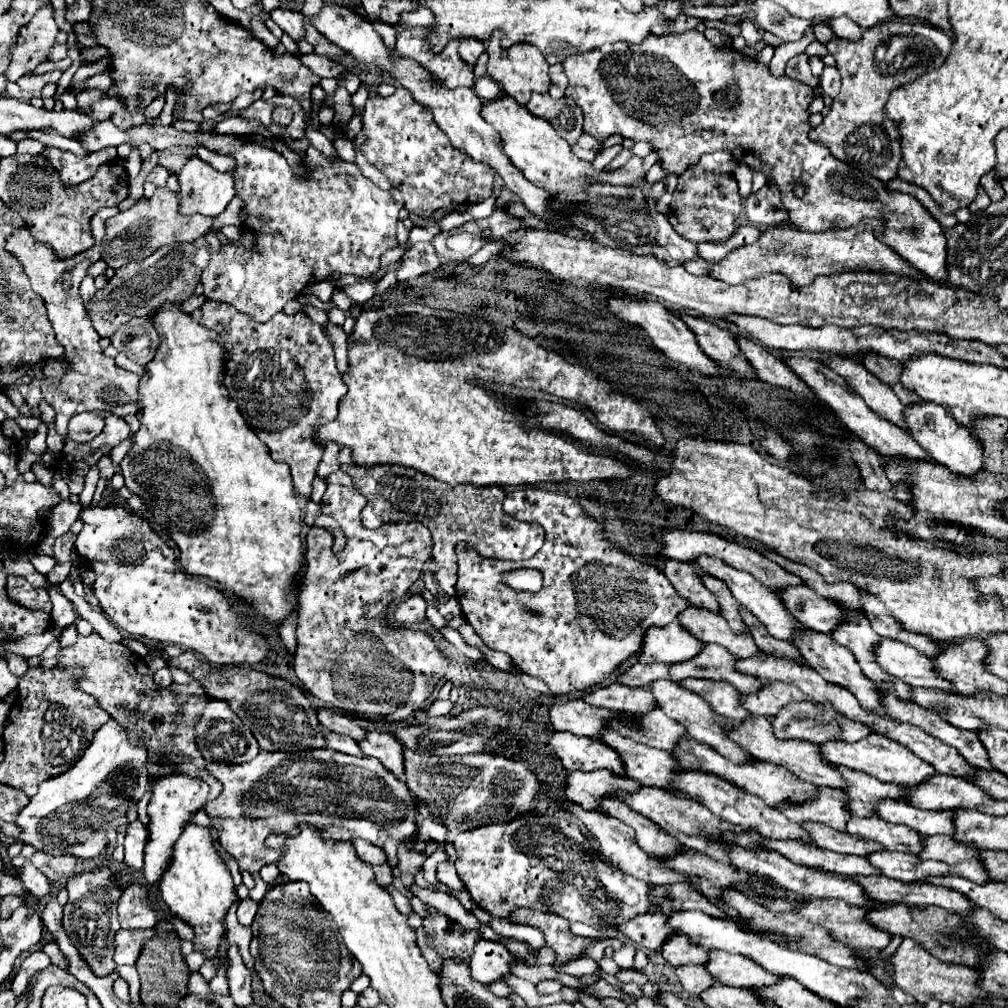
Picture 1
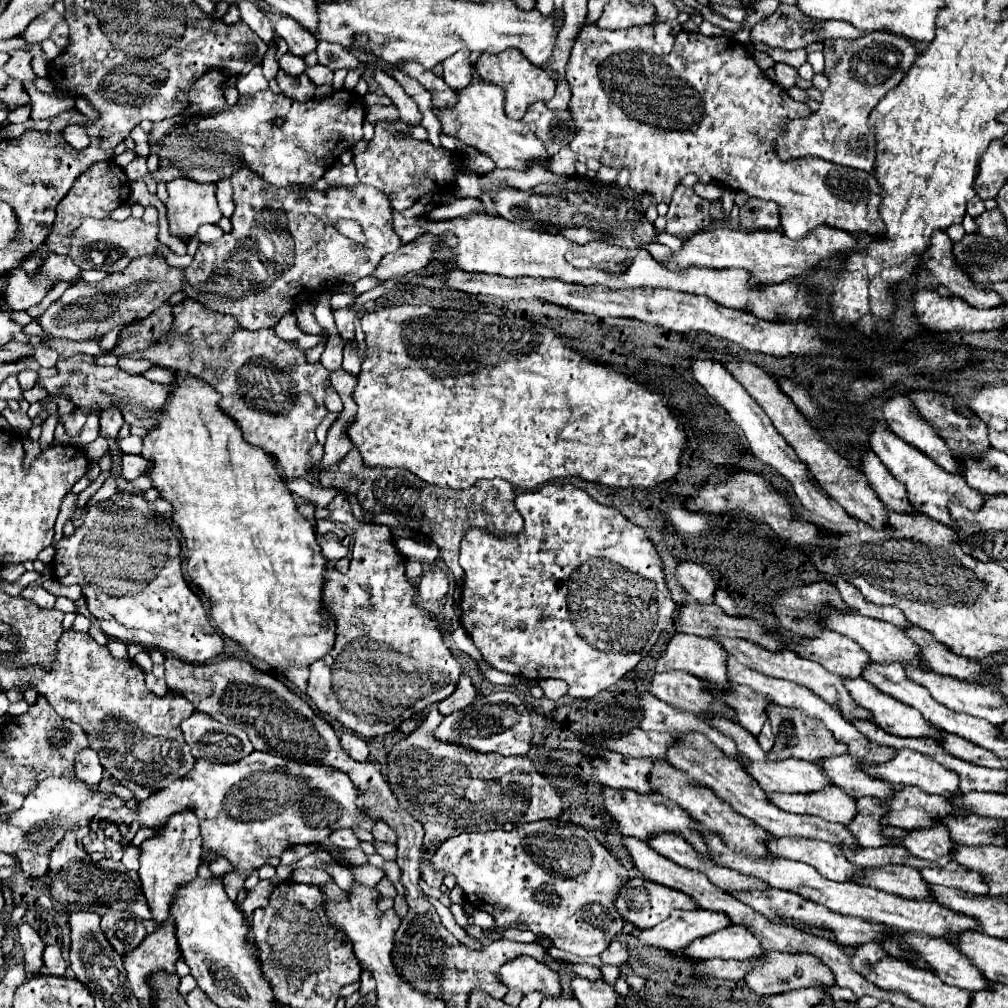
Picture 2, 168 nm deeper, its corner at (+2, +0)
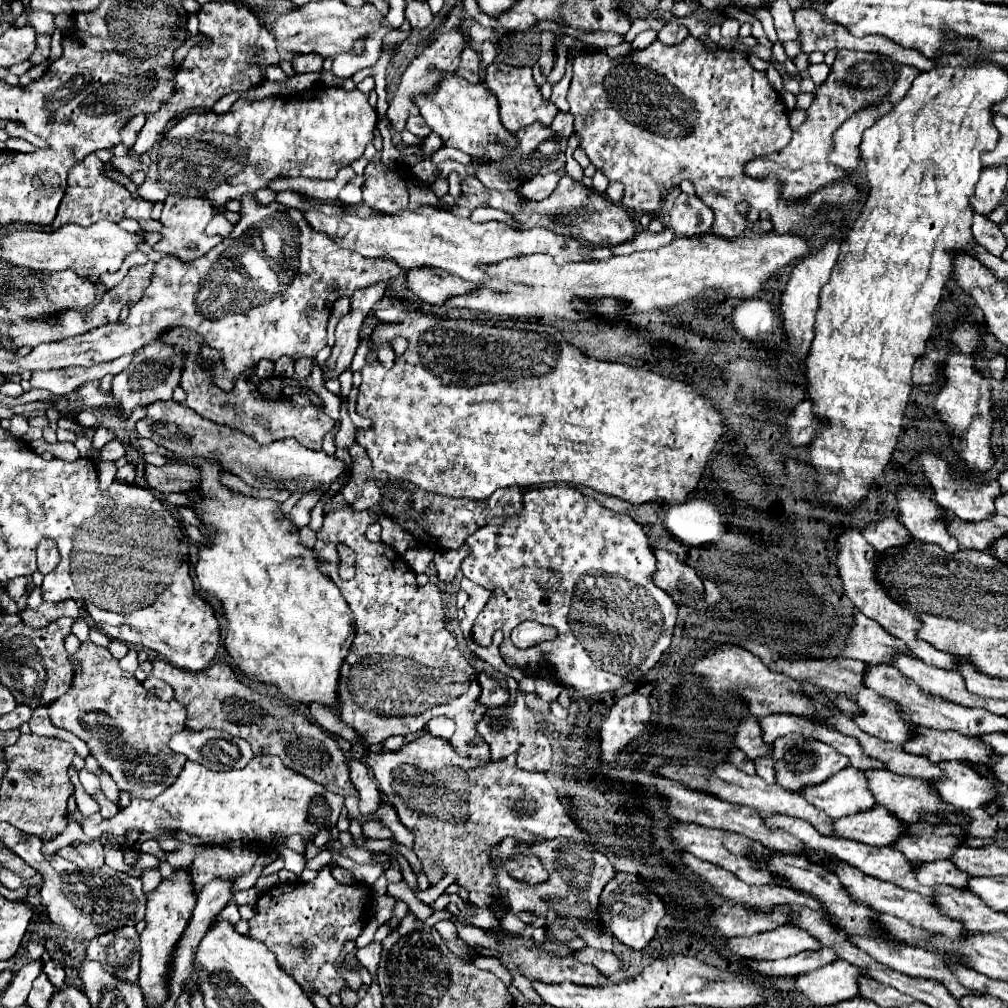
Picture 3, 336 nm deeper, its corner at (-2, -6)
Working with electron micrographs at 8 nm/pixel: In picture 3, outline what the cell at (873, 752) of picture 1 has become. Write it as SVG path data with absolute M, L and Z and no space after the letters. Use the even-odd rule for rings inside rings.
M943 762L941 770L949 774L945 780L933 782L941 798L961 810L975 810L991 804L997 798L997 788L987 776L979 776L963 762Z

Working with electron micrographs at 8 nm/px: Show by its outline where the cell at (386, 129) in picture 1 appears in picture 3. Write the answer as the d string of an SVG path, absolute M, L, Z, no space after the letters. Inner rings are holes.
M369 162L365 168L365 178L367 182L363 184L363 202L375 210L381 212L397 212L401 208L407 208L407 182L403 172L389 172L383 162Z

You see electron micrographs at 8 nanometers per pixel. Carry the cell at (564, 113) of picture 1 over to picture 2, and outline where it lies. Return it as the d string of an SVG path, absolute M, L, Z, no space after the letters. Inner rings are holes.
M535 102L535 104L531 104L531 106L527 108L523 120L525 120L525 122L533 122L533 124L537 126L537 138L543 140L549 148L555 146L555 148L553 148L555 152L557 152L563 144L569 144L569 142L573 140L573 136L575 136L575 128L571 126L569 110L549 110L549 108L545 106L545 102Z

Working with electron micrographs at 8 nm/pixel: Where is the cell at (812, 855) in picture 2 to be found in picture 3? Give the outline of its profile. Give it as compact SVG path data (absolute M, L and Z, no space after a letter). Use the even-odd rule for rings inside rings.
M833 860L831 866L829 866L829 870L839 876L839 880L843 882L843 886L847 888L847 892L849 892L851 898L863 900L863 902L875 906L875 910L879 910L879 912L891 914L895 918L903 918L911 926L919 926L919 928L931 930L935 934L947 934L947 938L957 938L959 934L967 934L965 926L959 920L953 920L953 918L947 918L947 914L941 914L937 910L937 906L933 904L933 900L927 898L927 896L921 896L921 894L909 892L909 890L901 890L899 886L895 886L891 882L883 882L879 878L867 876L867 874L855 870L853 866L847 866L845 862L839 862L839 860Z

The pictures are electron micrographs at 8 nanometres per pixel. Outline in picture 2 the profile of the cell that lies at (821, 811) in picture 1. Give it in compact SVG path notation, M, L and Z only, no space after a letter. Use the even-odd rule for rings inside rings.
M859 798L859 816L855 816L855 820L851 820L851 824L847 824L849 832L855 836L855 840L859 840L861 846L885 846L885 844L893 844L891 840L881 836L881 824L879 818L883 816L885 806L875 800L875 798Z

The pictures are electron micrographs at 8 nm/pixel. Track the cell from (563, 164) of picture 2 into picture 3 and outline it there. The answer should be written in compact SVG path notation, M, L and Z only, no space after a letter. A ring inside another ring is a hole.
M553 172L553 174L535 176L535 178L527 180L527 182L519 188L521 200L545 200L545 198L555 190L559 178L561 178L561 172Z

